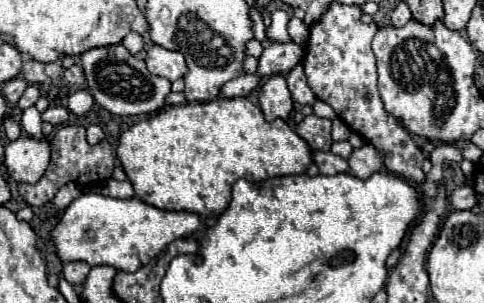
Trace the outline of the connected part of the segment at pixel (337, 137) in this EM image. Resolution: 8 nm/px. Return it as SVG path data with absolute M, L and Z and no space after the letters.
M336 117L332 120L332 130L331 136L334 142L347 140L351 134L350 128L340 120L340 118Z

